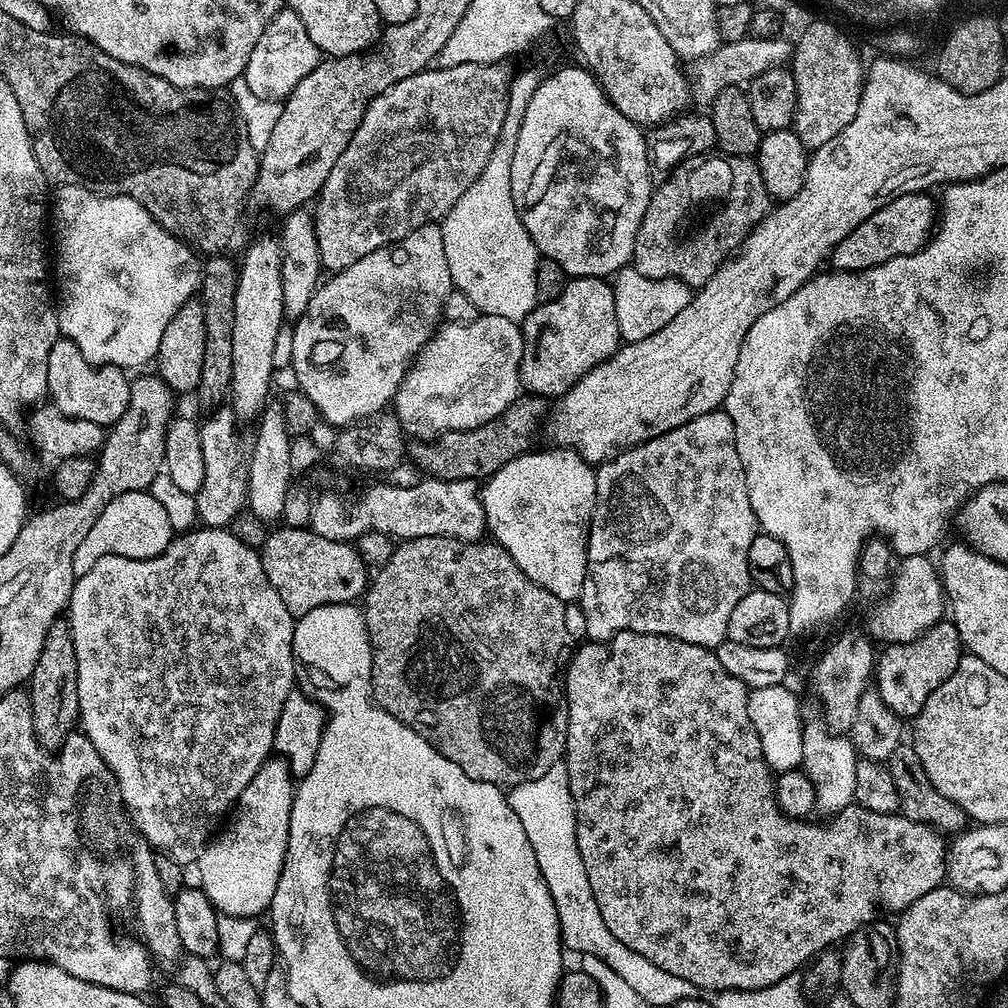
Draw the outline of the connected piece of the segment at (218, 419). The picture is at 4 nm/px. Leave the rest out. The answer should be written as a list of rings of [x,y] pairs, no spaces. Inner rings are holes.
[[[231,409],[213,411],[200,427],[202,458],[205,463],[205,477],[195,495],[197,519],[210,528],[227,527],[247,501],[246,454],[238,440],[238,422]]]

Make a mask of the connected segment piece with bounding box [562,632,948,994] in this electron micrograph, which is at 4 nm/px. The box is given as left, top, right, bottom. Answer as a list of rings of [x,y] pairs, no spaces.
[[[619,632],[609,640],[593,640],[584,642],[577,647],[572,654],[572,660],[568,663],[568,672],[564,676],[564,696],[568,699],[568,733],[566,734],[566,746],[562,762],[568,771],[568,782],[570,784],[570,798],[574,798],[574,814],[576,815],[576,837],[578,838],[578,854],[582,854],[582,862],[586,865],[586,878],[590,878],[590,890],[594,890],[594,902],[598,902],[598,910],[602,910],[602,918],[610,929],[610,934],[622,942],[622,946],[630,946],[636,954],[642,954],[654,962],[654,966],[662,966],[666,974],[678,974],[678,978],[686,978],[698,990],[709,988],[712,994],[734,990],[735,992],[749,992],[750,990],[762,990],[766,986],[774,986],[774,982],[782,982],[782,978],[795,976],[821,952],[831,949],[832,944],[839,945],[847,941],[853,932],[867,929],[867,924],[872,924],[883,912],[899,914],[908,908],[922,894],[930,894],[930,890],[941,887],[945,883],[948,870],[948,844],[945,837],[937,832],[930,824],[923,824],[912,820],[909,816],[891,812],[890,814],[878,814],[874,810],[861,808],[853,802],[842,811],[835,813],[825,824],[811,824],[808,818],[793,818],[780,811],[780,803],[776,801],[776,781],[774,773],[764,761],[762,754],[762,742],[758,738],[758,730],[754,730],[754,722],[750,722],[750,710],[746,710],[748,693],[750,689],[735,676],[728,674],[716,657],[711,648],[703,648],[690,642],[682,642],[673,636],[659,636],[658,634],[646,634],[645,632]]]

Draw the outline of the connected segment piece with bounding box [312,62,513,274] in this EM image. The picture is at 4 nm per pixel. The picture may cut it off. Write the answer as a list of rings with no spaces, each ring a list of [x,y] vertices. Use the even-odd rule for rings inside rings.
[[[462,62],[458,66],[449,68],[429,66],[423,72],[414,74],[410,78],[402,78],[402,82],[390,86],[390,90],[378,94],[378,98],[370,101],[366,106],[366,114],[362,114],[362,120],[358,122],[346,150],[342,150],[342,158],[338,158],[338,162],[334,162],[334,170],[330,170],[330,178],[326,178],[326,182],[320,188],[320,195],[314,201],[312,221],[318,238],[320,266],[325,273],[335,274],[346,270],[346,266],[354,266],[354,262],[358,262],[358,258],[362,258],[382,246],[406,238],[406,234],[418,230],[418,226],[443,221],[445,214],[454,206],[454,202],[458,202],[458,198],[462,198],[462,194],[466,194],[466,190],[470,190],[470,186],[474,186],[474,182],[482,174],[482,170],[486,170],[486,162],[490,162],[490,154],[498,142],[502,122],[508,113],[508,95],[512,89],[513,77],[508,76],[504,67],[503,63],[479,64],[478,62]]]

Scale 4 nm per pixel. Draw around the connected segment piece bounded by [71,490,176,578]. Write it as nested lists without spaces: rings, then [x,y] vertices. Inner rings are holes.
[[[131,491],[120,494],[102,510],[98,521],[90,528],[81,545],[71,555],[71,566],[76,578],[87,573],[104,556],[118,556],[145,560],[164,553],[175,537],[167,511],[154,499],[151,491]]]

